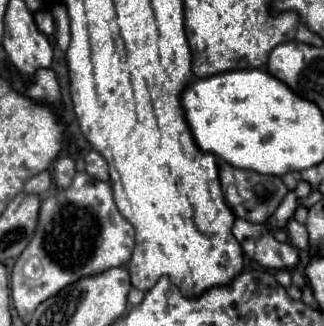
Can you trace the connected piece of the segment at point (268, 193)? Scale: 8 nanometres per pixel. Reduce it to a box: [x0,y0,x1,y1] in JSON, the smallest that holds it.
[219,163,289,223]

